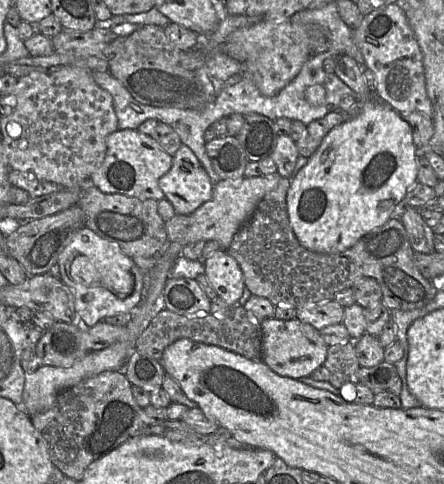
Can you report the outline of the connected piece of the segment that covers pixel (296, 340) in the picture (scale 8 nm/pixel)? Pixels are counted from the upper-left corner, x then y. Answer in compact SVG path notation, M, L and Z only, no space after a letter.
M270 318L261 324L262 360L275 373L292 379L311 377L327 358L328 345L320 331L298 319L279 320Z

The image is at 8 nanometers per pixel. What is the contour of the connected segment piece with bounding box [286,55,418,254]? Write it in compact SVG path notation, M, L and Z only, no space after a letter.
M340 55L334 73L357 94L357 101L363 104L362 113L329 131L308 163L291 178L286 196L288 217L297 240L306 249L323 254L343 252L389 219L400 219L405 209L403 198L417 183L418 171L417 148L409 124L373 95L357 62L349 55Z

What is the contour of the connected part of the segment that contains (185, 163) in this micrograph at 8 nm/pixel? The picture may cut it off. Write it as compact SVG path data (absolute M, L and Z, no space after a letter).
M185 144L172 156L171 169L159 179L159 187L176 214L191 215L213 196L214 186L208 173Z

